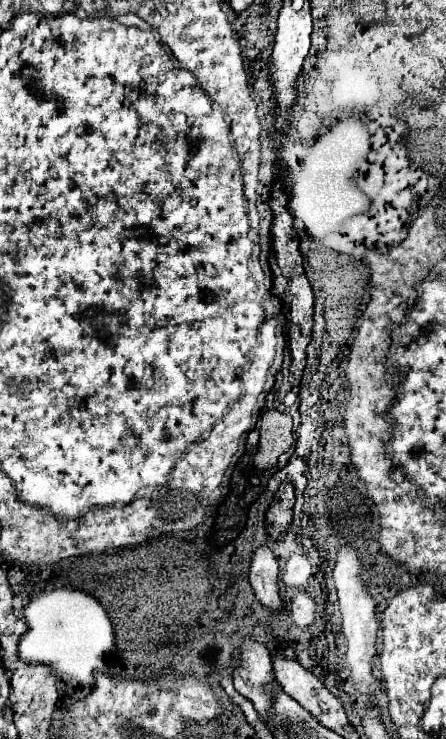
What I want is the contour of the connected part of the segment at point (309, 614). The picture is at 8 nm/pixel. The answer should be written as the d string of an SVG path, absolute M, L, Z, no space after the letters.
M300 592L288 600L286 608L292 614L296 626L310 626L316 618L316 602L306 592Z

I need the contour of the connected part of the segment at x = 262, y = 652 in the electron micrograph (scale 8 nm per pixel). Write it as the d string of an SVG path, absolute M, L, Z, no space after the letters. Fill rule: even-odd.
M246 640L242 644L242 656L240 656L240 668L236 668L232 672L234 678L234 688L246 696L256 712L260 714L260 718L264 722L268 722L268 712L272 708L272 694L264 690L264 686L268 686L268 682L276 682L274 680L274 668L272 668L272 660L270 660L270 652L266 650L264 644L254 642L254 640Z

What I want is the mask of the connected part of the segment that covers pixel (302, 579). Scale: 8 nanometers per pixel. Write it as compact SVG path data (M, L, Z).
M294 554L286 562L286 570L284 570L282 582L292 586L292 588L302 588L302 586L308 584L310 576L312 576L312 566L310 566L308 558L300 556L300 554Z

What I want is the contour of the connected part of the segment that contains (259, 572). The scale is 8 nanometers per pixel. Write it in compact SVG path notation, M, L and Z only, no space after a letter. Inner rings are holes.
M260 546L250 564L250 584L260 604L272 612L284 612L284 600L278 588L278 562L270 548Z

